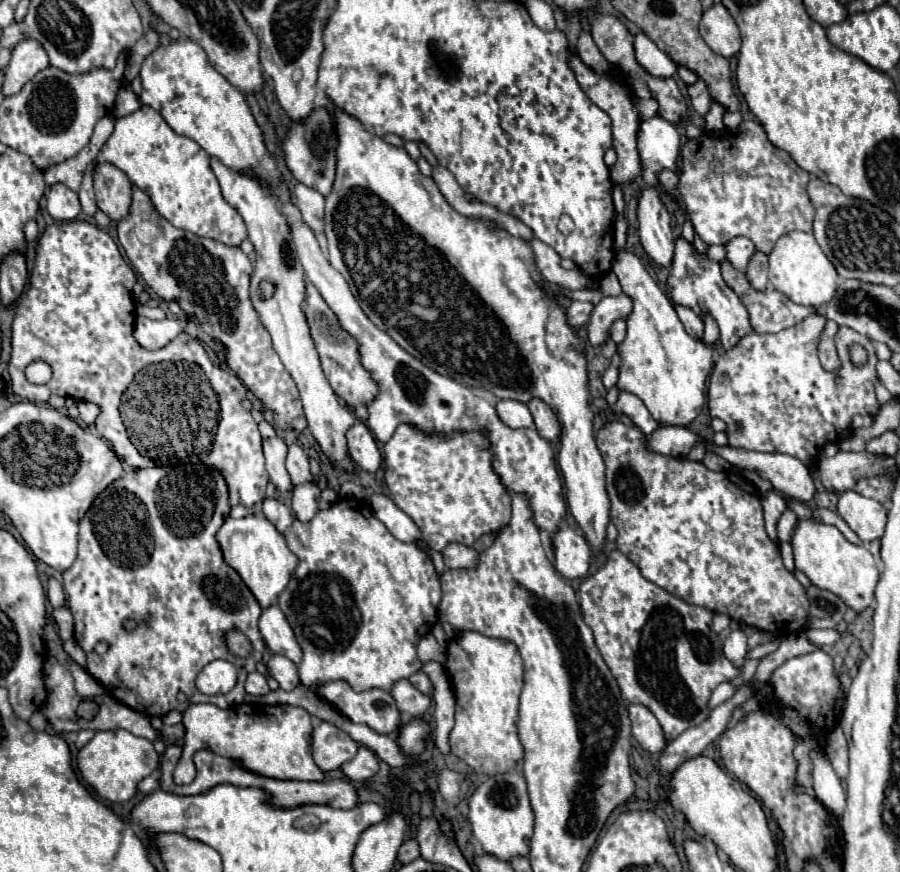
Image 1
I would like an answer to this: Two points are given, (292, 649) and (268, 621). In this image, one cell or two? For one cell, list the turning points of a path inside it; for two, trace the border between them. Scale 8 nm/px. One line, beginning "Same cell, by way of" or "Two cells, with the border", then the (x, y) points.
Same cell, by way of (271, 619)

